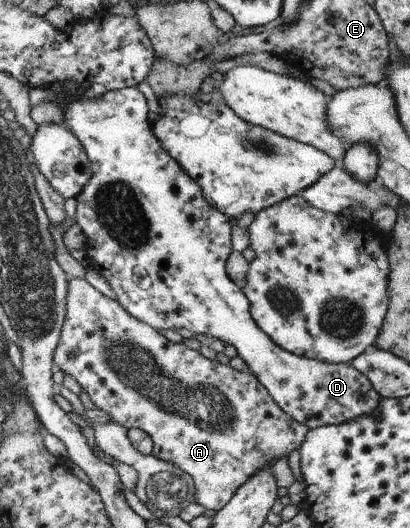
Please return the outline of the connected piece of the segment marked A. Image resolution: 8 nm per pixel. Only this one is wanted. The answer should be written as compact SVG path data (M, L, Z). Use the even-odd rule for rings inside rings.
M68 278L66 290L64 320L60 328L57 347L53 352L53 363L56 365L56 370L62 370L62 372L74 378L81 390L89 396L94 408L100 410L100 412L104 412L104 414L108 414L110 423L119 424L127 429L134 427L142 430L146 436L150 436L150 440L152 440L152 452L150 452L150 455L158 458L158 460L162 460L162 462L168 462L168 464L180 468L182 472L186 472L192 478L192 484L194 484L194 502L196 504L200 504L206 510L220 510L250 476L256 474L258 470L270 469L271 465L278 458L288 456L292 450L299 448L307 431L306 426L298 424L285 412L282 412L282 409L278 408L276 403L270 398L266 389L248 370L235 370L228 364L221 364L215 359L210 360L202 356L197 350L188 348L184 344L168 341L151 326L130 316L117 300L111 300L103 296L98 290L88 284L85 279Z

